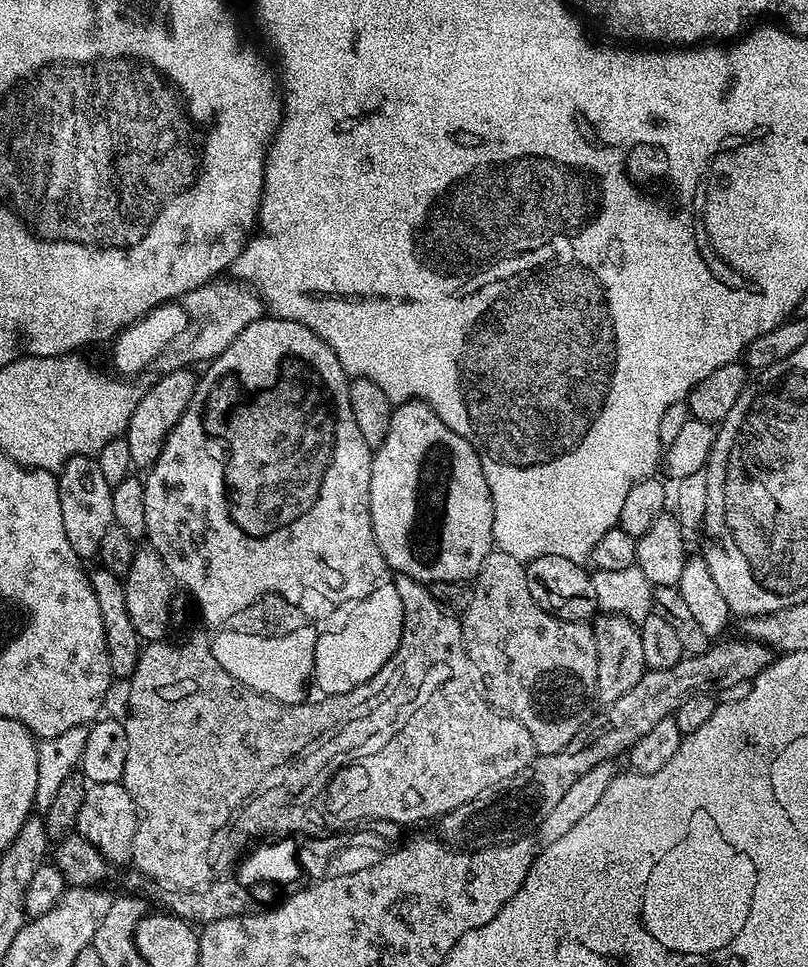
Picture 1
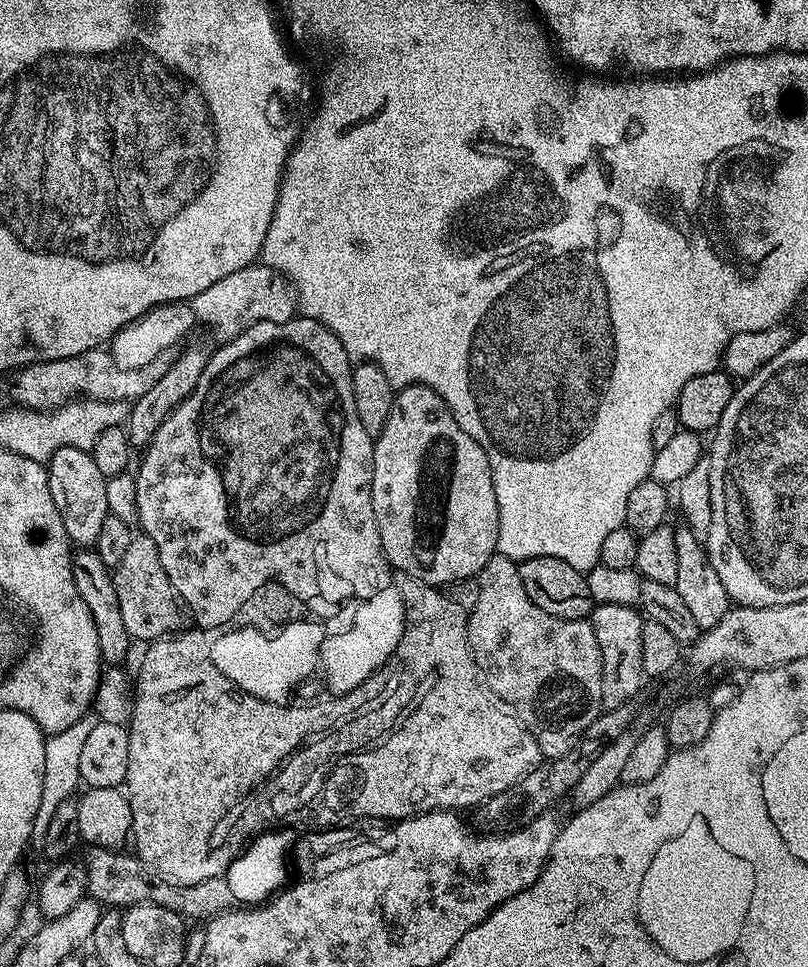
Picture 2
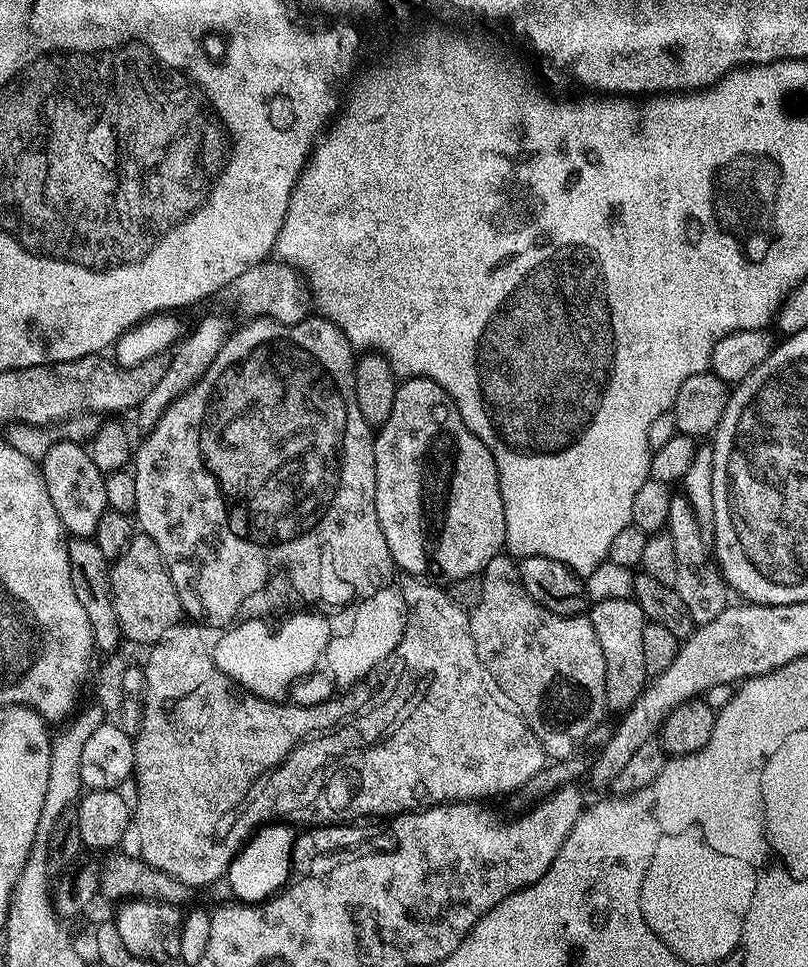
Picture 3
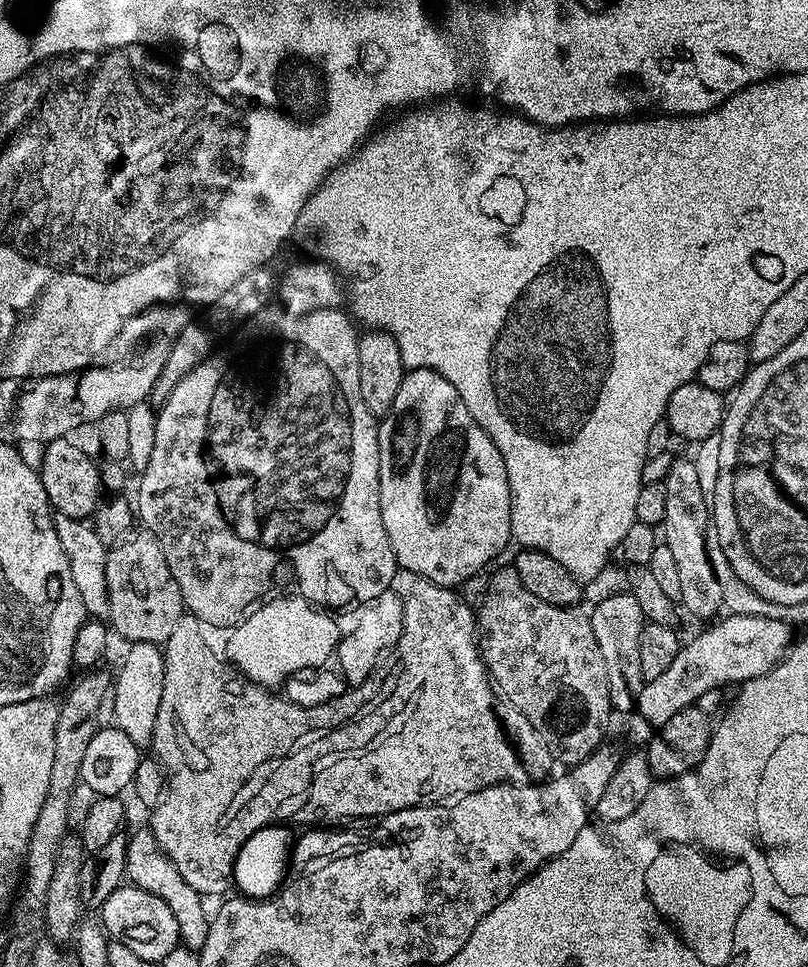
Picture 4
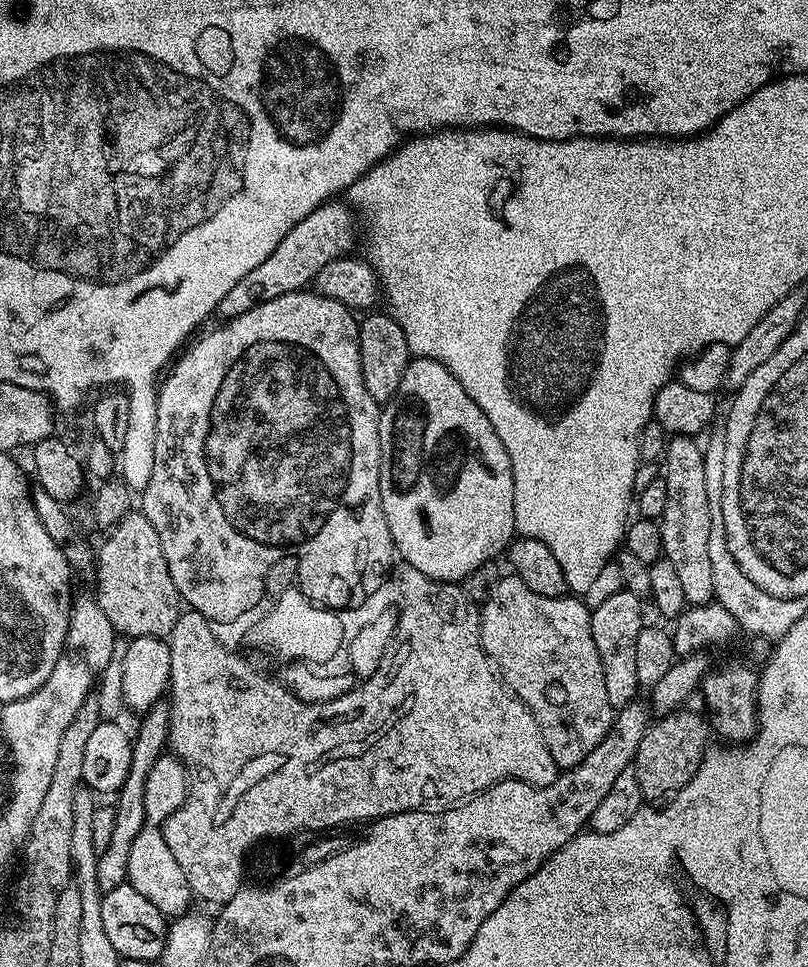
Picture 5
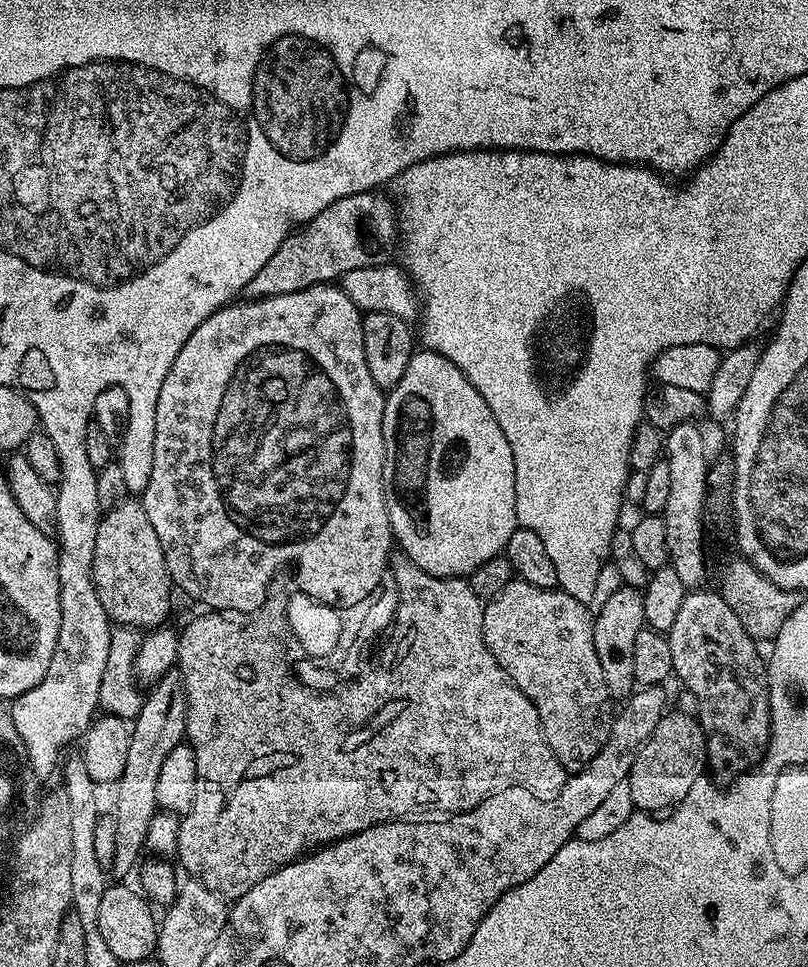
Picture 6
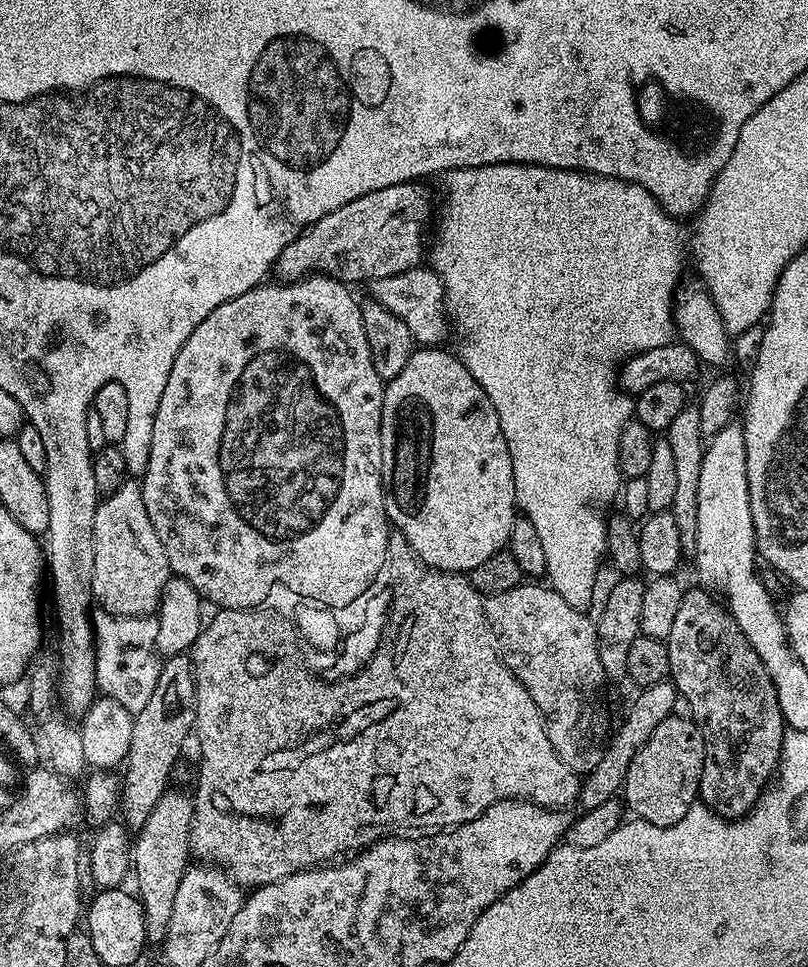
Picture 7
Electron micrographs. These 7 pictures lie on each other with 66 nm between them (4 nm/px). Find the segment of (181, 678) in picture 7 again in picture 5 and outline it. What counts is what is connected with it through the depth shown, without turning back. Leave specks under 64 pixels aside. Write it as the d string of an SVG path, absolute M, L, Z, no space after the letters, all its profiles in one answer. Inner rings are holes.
M167 703L156 704L143 713L140 729L134 732L132 742L132 758L130 760L130 774L126 774L126 782L120 787L115 797L114 807L116 810L116 825L114 835L110 837L110 846L99 849L98 855L98 878L100 879L101 893L109 892L118 887L119 884L127 881L127 866L129 865L129 853L133 847L134 838L144 826L146 818L145 807L143 806L143 794L146 789L146 778L150 768L154 766L155 760L166 752L169 747L168 727L172 717L171 707Z

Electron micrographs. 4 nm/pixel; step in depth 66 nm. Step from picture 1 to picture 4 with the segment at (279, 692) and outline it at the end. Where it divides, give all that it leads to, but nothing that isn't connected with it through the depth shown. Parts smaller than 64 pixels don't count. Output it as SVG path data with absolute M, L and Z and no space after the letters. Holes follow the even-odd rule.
M284 600L273 613L273 617L261 615L253 624L244 624L232 637L226 660L245 677L264 687L288 680L295 668L320 663L327 656L336 639L335 622L317 616L312 609L305 608L299 600Z

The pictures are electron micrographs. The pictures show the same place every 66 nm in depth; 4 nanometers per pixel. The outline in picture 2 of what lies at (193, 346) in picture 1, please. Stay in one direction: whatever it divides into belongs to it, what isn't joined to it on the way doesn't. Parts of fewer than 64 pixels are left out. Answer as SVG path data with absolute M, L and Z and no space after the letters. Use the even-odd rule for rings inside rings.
M262 262L248 264L242 270L234 270L234 274L226 274L226 278L214 282L202 290L202 294L192 297L190 303L197 321L201 325L209 324L220 342L238 338L247 328L262 322L284 324L298 312L293 293L284 277L274 269L265 267ZM101 346L68 359L40 361L27 365L17 373L15 401L35 411L49 411L79 396L94 400L135 402L166 374L166 370L170 370L176 358L177 353L171 350L157 354L151 362L140 368L121 370L112 361L111 351Z

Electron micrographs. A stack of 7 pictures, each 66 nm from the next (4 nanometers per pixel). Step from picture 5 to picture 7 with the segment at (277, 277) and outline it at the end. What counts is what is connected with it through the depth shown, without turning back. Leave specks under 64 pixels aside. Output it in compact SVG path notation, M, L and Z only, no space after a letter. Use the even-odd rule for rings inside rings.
M409 182L386 186L386 190L370 190L370 194L362 194L362 198L354 198L354 202L346 202L346 206L338 206L338 210L330 210L318 222L308 225L278 254L274 272L281 281L291 282L303 280L313 274L332 276L356 286L359 280L371 282L381 280L394 274L402 274L411 268L421 267L426 256L426 240L424 231L428 228L428 219L432 216L432 196L428 193L427 183Z

